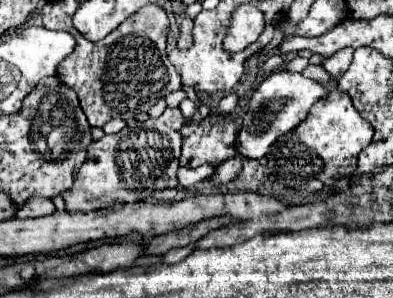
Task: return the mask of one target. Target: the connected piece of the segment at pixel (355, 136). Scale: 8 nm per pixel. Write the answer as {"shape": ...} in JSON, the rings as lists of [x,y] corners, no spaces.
{"shape":[[[308,65],[302,71],[304,77],[314,79],[316,83],[326,87],[326,97],[316,101],[310,107],[308,117],[292,129],[288,135],[280,137],[270,149],[268,149],[268,171],[276,175],[280,185],[296,185],[296,183],[308,183],[310,179],[318,179],[324,185],[334,185],[338,179],[348,177],[356,171],[356,159],[358,153],[370,143],[374,129],[368,121],[360,117],[360,113],[354,109],[354,105],[348,99],[348,93],[338,89],[338,81],[332,79],[322,65]]]}

